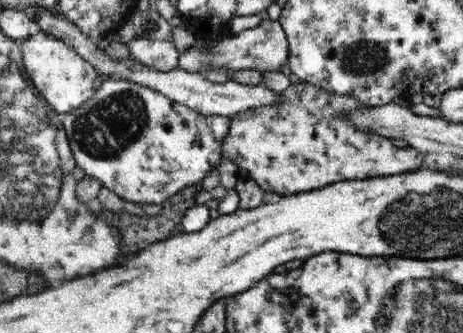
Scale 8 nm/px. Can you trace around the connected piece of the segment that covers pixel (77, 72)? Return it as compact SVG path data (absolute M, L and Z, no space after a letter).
M38 32L21 41L25 70L32 86L40 92L41 98L51 105L58 115L65 115L79 108L94 95L93 84L99 76L94 66L69 44L49 33Z

